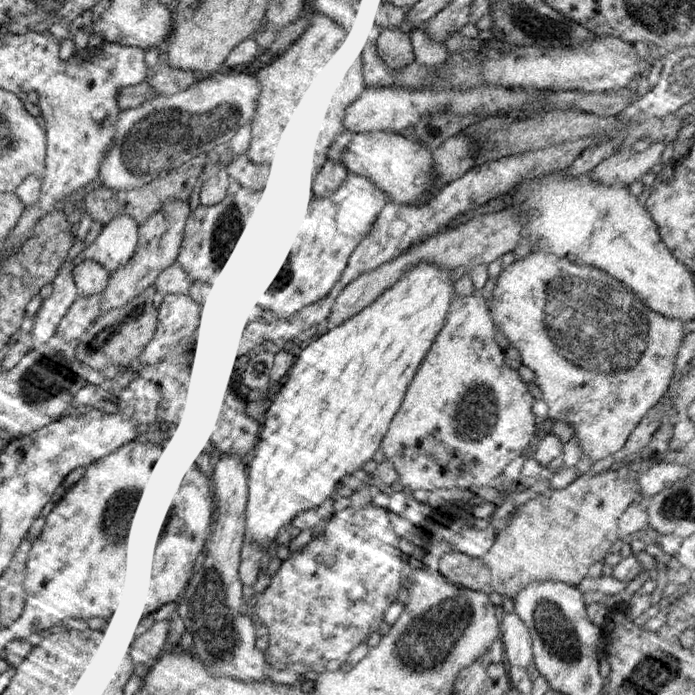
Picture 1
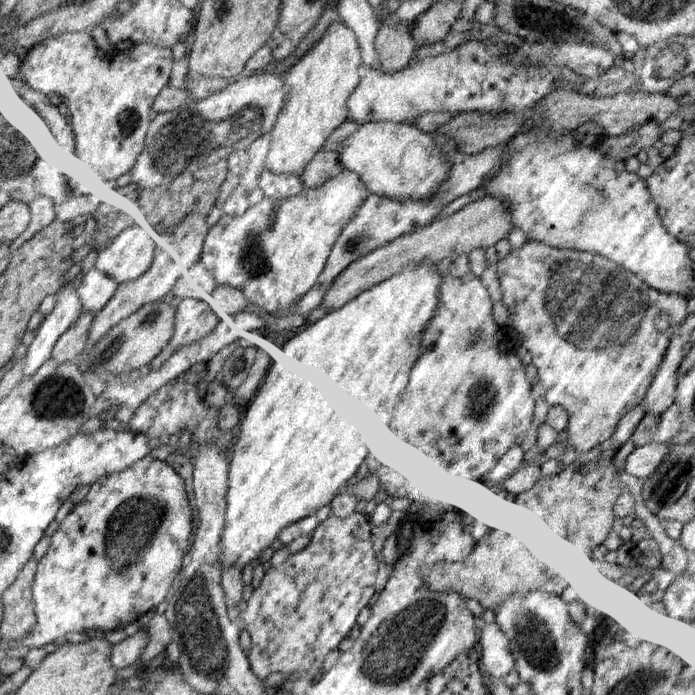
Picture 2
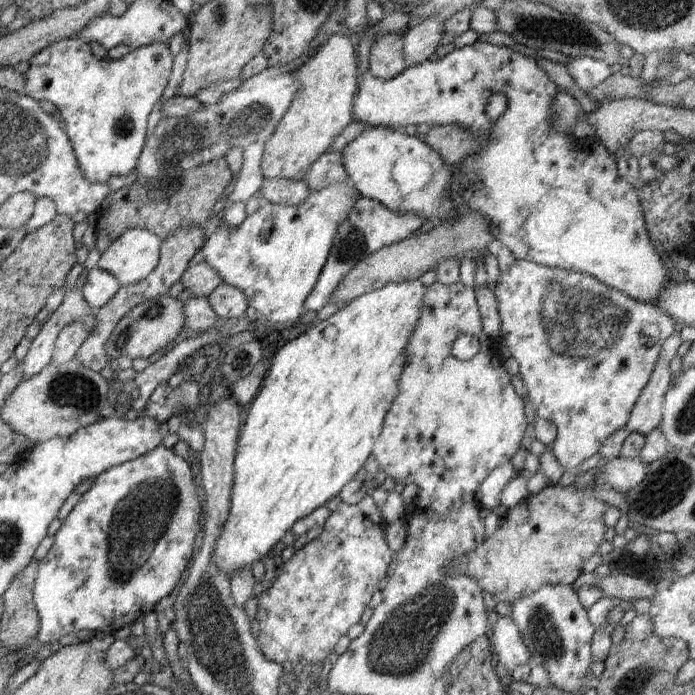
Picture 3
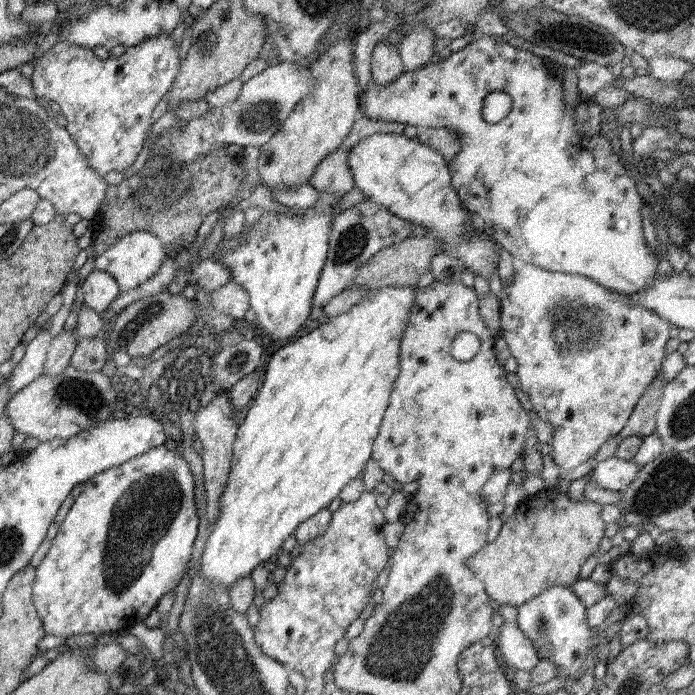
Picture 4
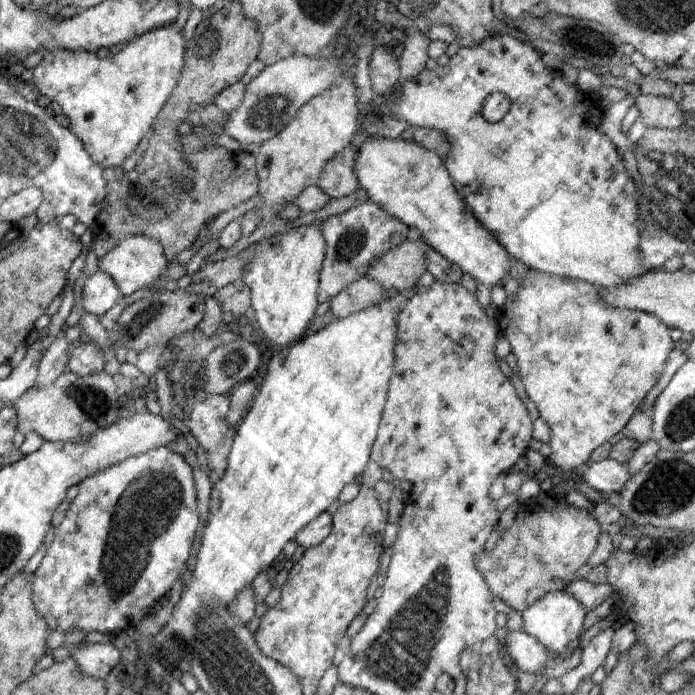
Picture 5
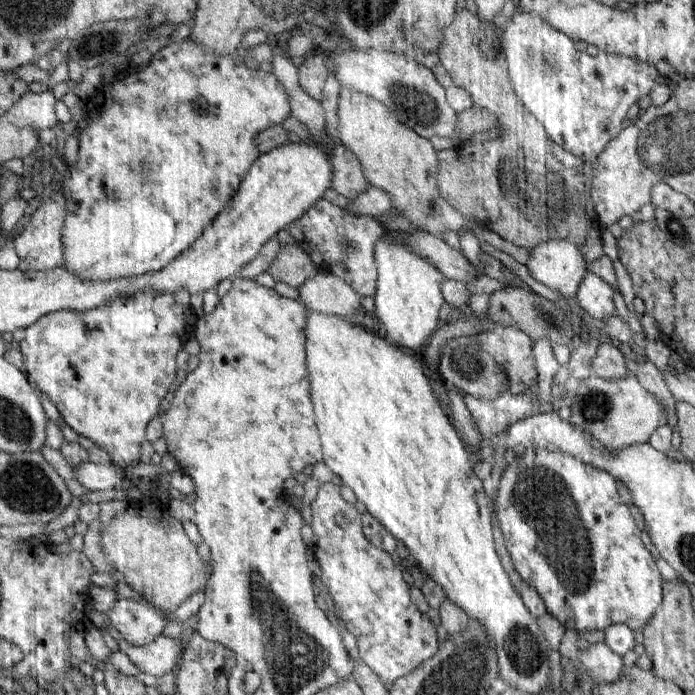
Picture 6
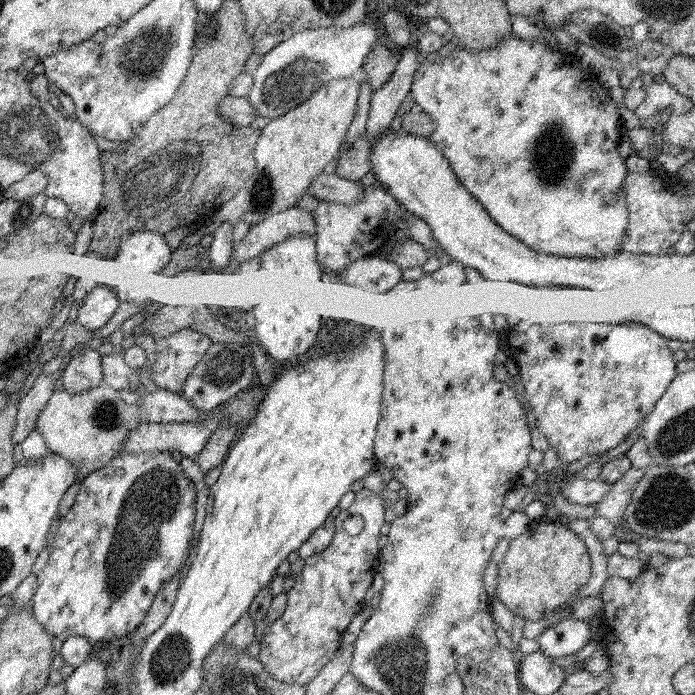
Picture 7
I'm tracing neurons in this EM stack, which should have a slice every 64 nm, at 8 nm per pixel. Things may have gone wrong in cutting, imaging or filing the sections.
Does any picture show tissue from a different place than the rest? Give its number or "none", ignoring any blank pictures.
none

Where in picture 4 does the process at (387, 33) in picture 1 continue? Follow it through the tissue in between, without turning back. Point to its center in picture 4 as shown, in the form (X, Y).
(387, 68)

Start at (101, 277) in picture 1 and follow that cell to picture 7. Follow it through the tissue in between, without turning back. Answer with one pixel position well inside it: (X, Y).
(97, 309)

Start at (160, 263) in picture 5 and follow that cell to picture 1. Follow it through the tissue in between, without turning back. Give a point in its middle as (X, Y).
(115, 246)

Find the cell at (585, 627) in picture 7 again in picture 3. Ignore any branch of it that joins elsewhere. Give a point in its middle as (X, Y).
(552, 622)

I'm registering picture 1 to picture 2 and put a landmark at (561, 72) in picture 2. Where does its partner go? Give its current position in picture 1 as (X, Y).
(573, 86)

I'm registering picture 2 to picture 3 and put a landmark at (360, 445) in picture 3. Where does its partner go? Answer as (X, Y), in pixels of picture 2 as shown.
(351, 456)

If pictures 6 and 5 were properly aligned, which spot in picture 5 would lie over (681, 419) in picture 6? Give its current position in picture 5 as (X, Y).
(13, 419)

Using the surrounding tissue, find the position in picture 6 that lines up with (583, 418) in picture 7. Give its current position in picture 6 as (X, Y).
(111, 407)

